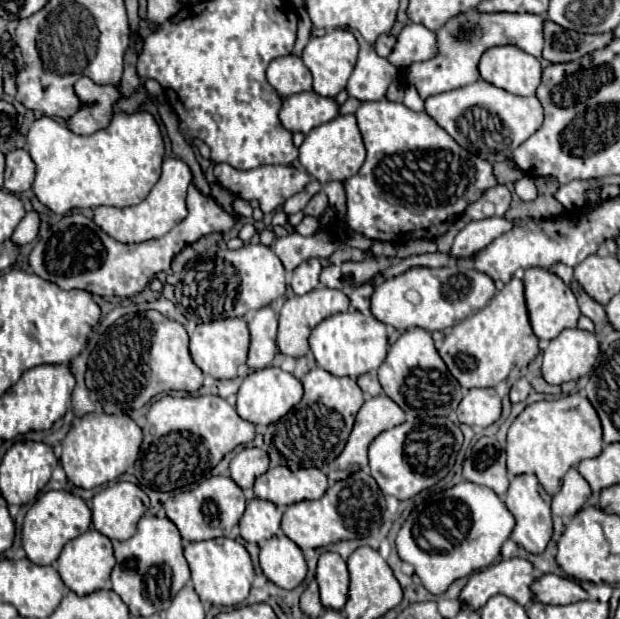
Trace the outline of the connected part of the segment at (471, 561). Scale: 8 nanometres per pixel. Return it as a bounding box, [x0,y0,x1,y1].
[395,482,513,594]

